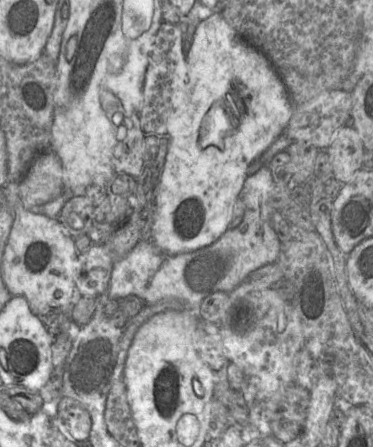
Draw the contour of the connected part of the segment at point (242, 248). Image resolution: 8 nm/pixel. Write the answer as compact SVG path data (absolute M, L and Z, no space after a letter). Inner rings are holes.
M263 165L263 167L261 167L259 170L257 170L253 174L249 174L245 179L243 189L241 191L241 198L243 199L243 202L245 205L245 212L244 212L244 217L242 222L237 227L228 229L217 241L215 241L213 244L205 248L202 248L193 252L186 252L186 253L180 253L180 254L168 254L159 250L154 245L152 240L140 240L137 243L137 245L128 254L126 254L125 256L115 261L114 267L112 270L111 279L110 279L110 284L106 291L107 297L110 300L122 300L128 296L134 295L140 298L145 305L152 305L161 301L180 301L186 305L185 308L192 309L197 314L198 306L200 305L202 300L208 295L217 291L222 291L227 293L231 292L239 284L244 282L253 271L267 264L276 262L280 255L281 243L270 221L271 214L274 211L274 209L270 205L270 194L274 186L275 186L275 183L273 181L271 171L267 165Z

